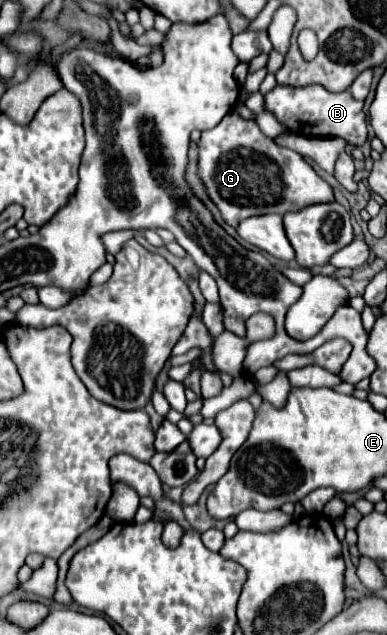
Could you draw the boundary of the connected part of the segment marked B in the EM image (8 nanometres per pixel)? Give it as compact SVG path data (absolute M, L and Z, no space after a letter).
M320 85L310 87L274 87L264 95L264 105L274 117L296 135L304 137L342 137L350 145L360 147L368 139L368 121L364 115L364 103L356 101L348 91L330 93Z

